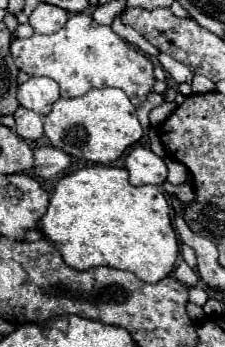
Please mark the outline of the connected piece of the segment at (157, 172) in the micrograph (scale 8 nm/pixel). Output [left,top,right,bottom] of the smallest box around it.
[126,147,168,185]

